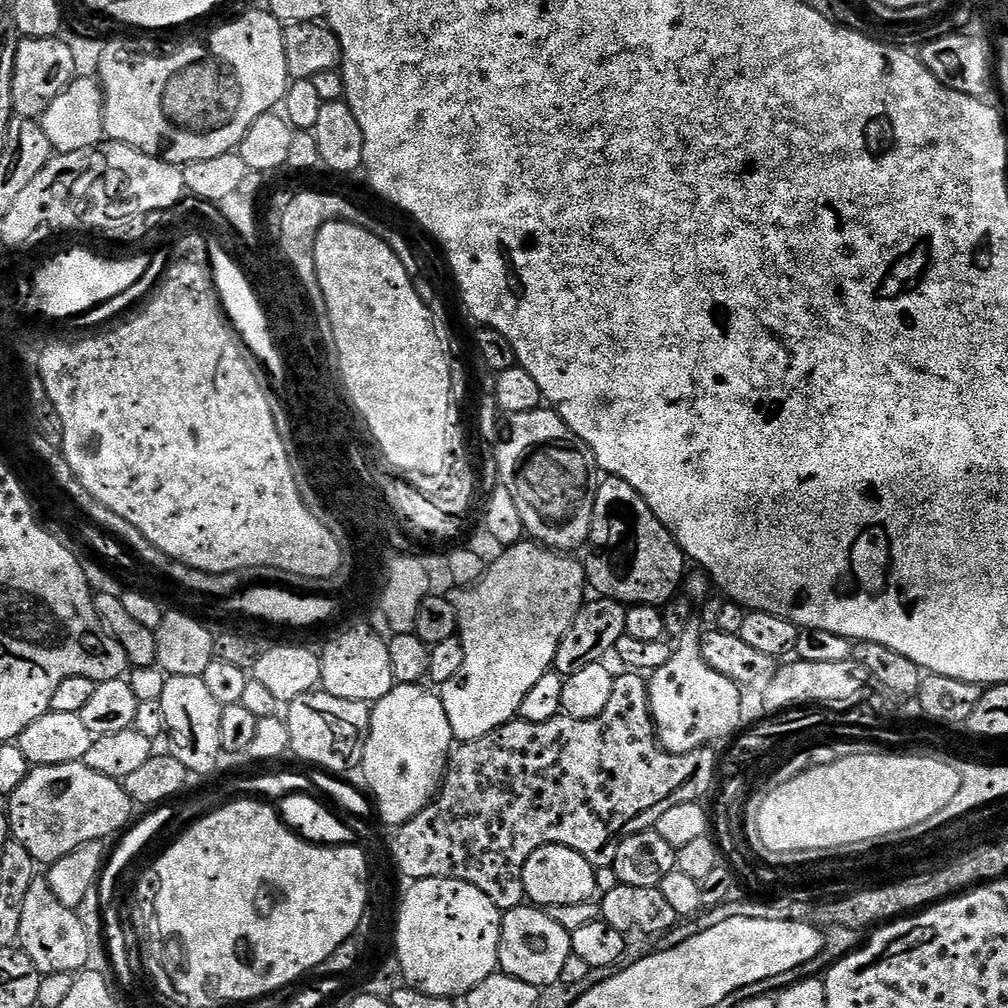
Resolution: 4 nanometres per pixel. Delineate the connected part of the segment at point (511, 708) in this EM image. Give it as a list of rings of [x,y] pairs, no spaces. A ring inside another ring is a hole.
[[[535,542],[513,544],[501,552],[504,553],[487,565],[484,575],[471,585],[470,591],[460,590],[454,596],[458,635],[466,646],[464,661],[450,682],[439,685],[438,695],[452,735],[460,742],[488,736],[495,728],[517,719],[526,694],[555,665],[558,642],[570,630],[570,622],[574,622],[586,600],[584,565],[579,559],[571,560],[571,555],[557,554]]]

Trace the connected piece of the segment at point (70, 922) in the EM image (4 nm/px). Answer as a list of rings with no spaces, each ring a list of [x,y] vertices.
[[[33,879],[30,890],[26,890],[18,944],[42,974],[76,974],[88,968],[86,930],[82,930],[79,915],[56,901],[43,879]]]

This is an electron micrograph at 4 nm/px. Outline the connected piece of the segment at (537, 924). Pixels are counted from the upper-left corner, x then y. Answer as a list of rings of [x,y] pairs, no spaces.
[[[521,906],[507,909],[503,913],[500,922],[500,962],[498,968],[510,978],[518,978],[518,982],[530,982],[530,986],[543,990],[549,984],[560,983],[562,966],[566,966],[566,962],[572,956],[572,933],[562,930],[562,926],[558,926],[558,922],[554,922],[548,916],[547,911],[536,906]]]

